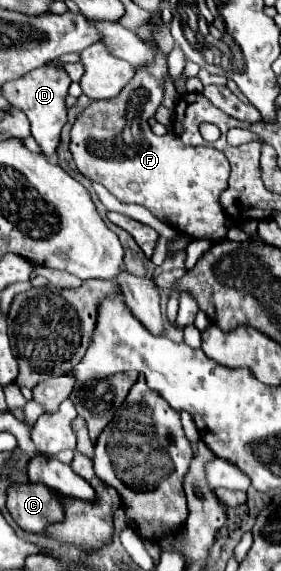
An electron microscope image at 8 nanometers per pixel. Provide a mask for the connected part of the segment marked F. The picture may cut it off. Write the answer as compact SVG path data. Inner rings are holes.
M147 19L139 29L139 39L155 51L155 59L135 69L133 81L109 101L93 101L81 111L71 129L71 155L77 169L91 181L101 183L121 203L147 207L159 221L195 239L221 241L227 237L225 215L219 205L221 191L227 189L229 161L211 145L189 147L171 133L157 137L149 127L149 117L163 103L165 79L169 77L167 55L153 43L155 19Z

